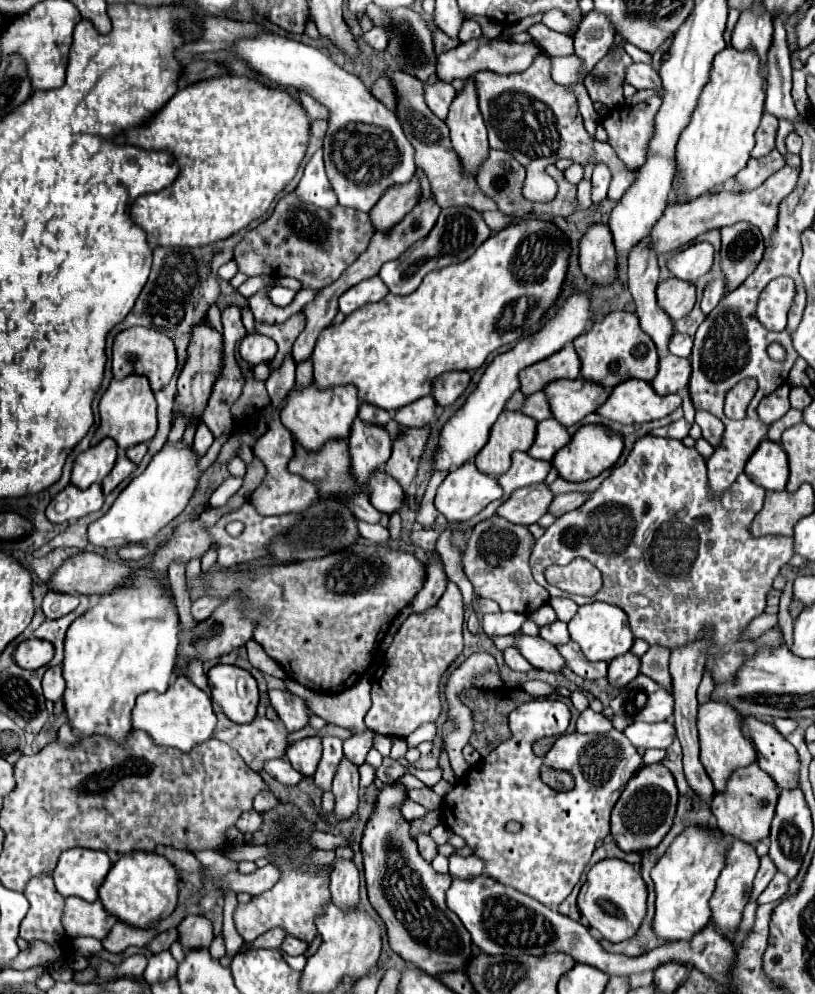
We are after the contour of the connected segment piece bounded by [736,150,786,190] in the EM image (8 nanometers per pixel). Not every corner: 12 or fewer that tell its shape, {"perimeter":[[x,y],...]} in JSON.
{"perimeter":[[772,150],[768,156],[748,160],[736,180],[742,190],[754,190],[786,164]]}

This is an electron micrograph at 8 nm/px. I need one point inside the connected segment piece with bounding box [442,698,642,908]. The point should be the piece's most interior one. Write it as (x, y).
(545, 860)

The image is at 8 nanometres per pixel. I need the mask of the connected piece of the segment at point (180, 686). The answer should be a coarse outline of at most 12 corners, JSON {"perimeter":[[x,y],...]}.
{"perimeter":[[182,676],[140,694],[132,728],[184,752],[216,726],[210,696]]}

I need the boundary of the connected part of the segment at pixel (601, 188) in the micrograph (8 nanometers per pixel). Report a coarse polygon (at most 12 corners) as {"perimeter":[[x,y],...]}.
{"perimeter":[[594,166],[592,202],[606,198],[610,178],[608,166]]}

